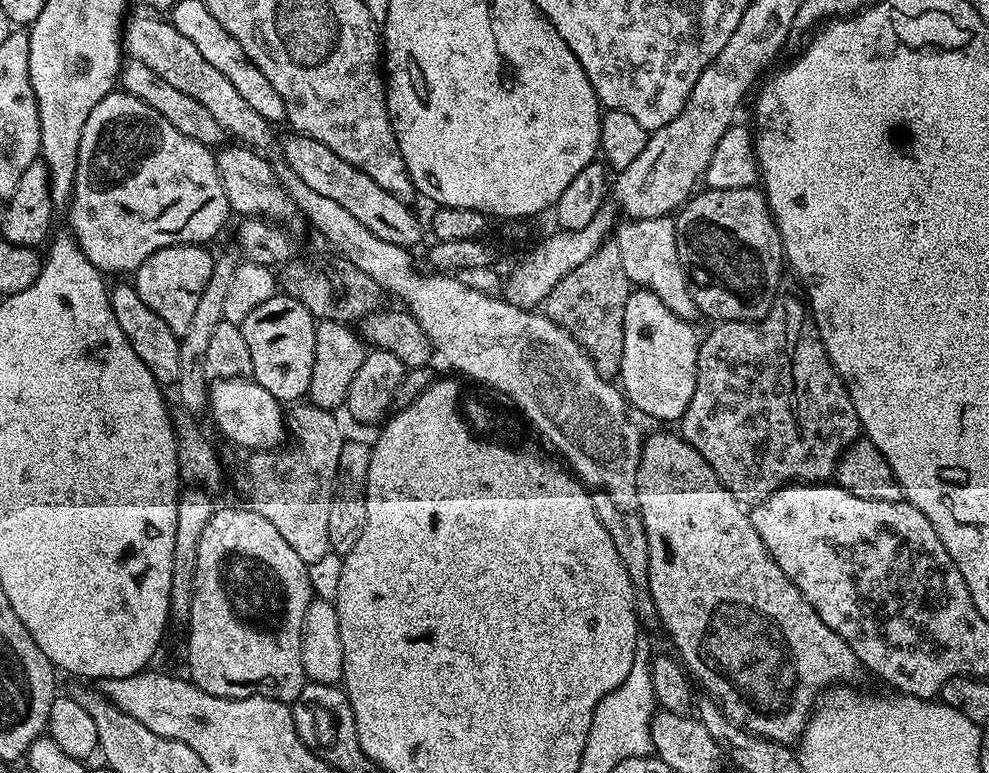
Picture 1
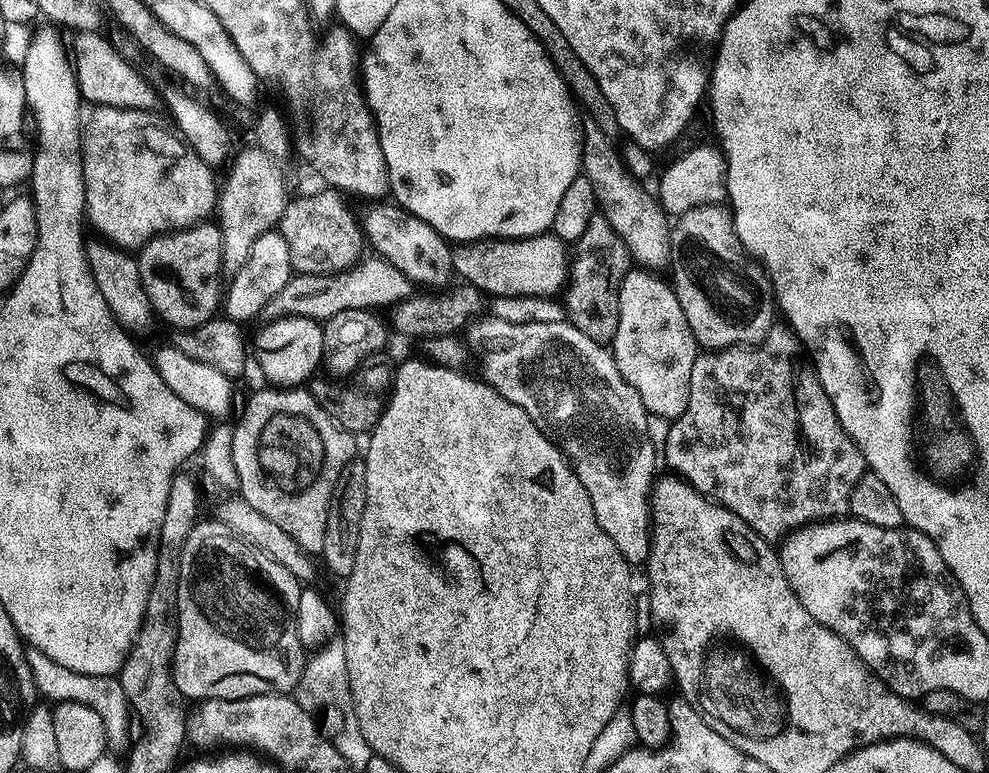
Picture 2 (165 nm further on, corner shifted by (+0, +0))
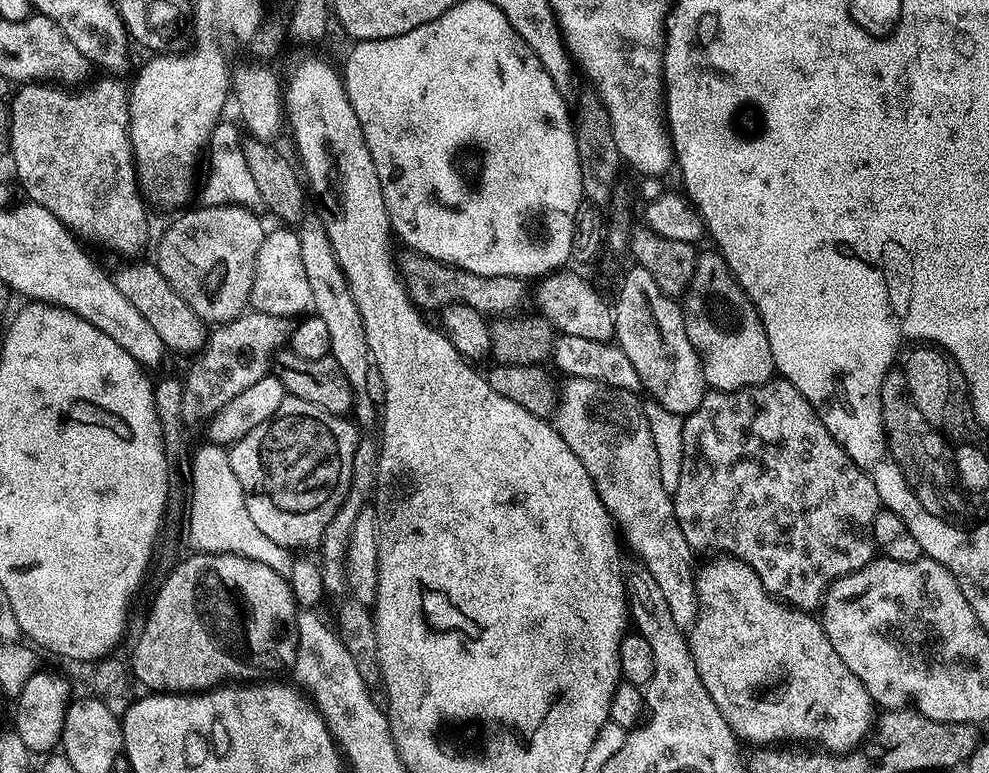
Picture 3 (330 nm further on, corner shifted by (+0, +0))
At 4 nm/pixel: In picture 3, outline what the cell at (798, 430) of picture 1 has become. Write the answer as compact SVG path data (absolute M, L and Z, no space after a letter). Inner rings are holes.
M773 378L767 380L765 384L755 384L750 389L737 392L705 391L702 402L695 410L688 413L684 422L682 472L678 474L678 490L674 494L674 503L678 526L693 550L716 548L712 550L721 550L728 554L735 553L739 559L745 560L755 570L772 596L791 604L794 608L819 609L824 593L827 592L828 585L832 581L868 564L878 552L872 531L874 518L880 512L882 505L874 482L864 469L856 465L854 458L846 454L846 450L833 438L830 430L826 430L822 418L811 402L789 380L783 378Z

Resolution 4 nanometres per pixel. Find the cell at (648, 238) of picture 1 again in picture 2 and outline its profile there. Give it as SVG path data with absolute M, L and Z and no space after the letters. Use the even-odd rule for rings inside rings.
M584 116L580 128L584 132L580 166L590 186L594 186L599 211L626 242L629 255L641 269L667 269L674 256L668 213L661 208L659 199L649 189L641 187L629 174L621 153L615 148L617 145L610 138L606 138L606 134L602 134L602 126L596 125L594 118Z

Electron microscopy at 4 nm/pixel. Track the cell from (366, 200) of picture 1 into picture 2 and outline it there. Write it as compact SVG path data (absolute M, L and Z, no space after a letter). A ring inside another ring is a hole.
M399 206L392 208L372 208L368 212L368 218L364 218L362 227L367 241L380 251L379 255L402 270L406 278L413 285L425 284L425 289L438 290L444 288L451 280L454 280L452 271L452 248L449 241L437 234L426 222L422 222L416 216L404 211Z

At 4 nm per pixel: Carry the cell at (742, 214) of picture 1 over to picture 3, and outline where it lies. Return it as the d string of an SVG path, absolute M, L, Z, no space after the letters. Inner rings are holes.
M701 251L696 258L694 272L688 282L688 289L682 297L682 311L686 334L700 359L704 383L709 389L720 392L737 392L747 390L755 384L765 384L773 379L776 367L774 354L770 354L770 338L766 338L766 326L758 314L756 304L746 290L734 278L730 266L719 251Z

